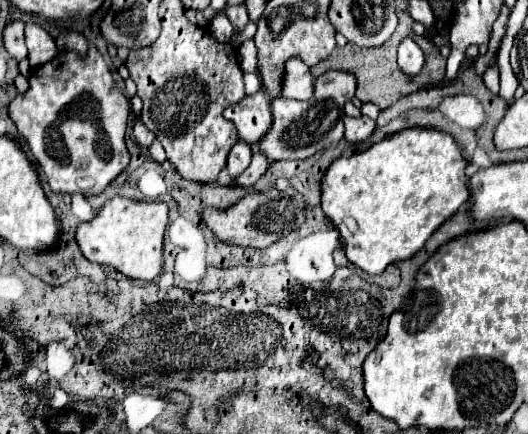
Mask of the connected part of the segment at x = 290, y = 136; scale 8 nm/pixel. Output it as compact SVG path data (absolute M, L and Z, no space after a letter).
M344 70L324 72L314 80L314 94L310 100L272 100L272 128L260 140L260 144L252 144L252 150L260 150L268 156L270 162L278 160L304 160L324 150L328 144L336 144L344 136L344 104L354 96L356 78Z

